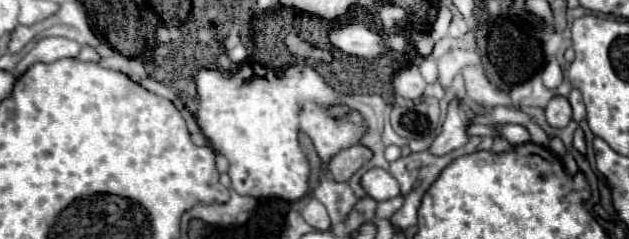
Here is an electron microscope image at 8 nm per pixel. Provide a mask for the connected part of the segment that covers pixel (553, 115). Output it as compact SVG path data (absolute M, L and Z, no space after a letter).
M554 96L546 106L548 124L554 128L564 128L572 118L572 106L566 96Z

